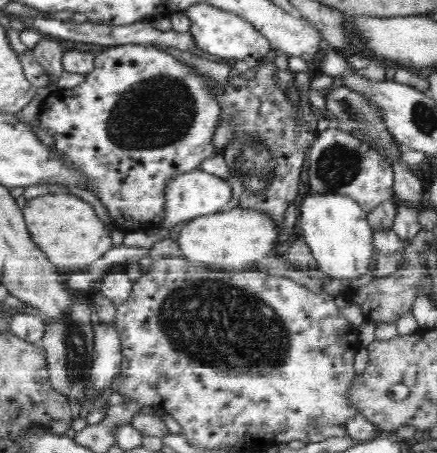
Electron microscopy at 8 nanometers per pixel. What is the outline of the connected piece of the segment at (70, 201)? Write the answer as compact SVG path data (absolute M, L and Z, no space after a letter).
M47 193L47 195L35 197L35 199L31 199L31 201L26 203L22 209L22 214L33 241L39 245L59 271L65 274L78 270L88 270L89 265L93 264L113 247L113 239L111 238L109 227L97 217L91 203L87 203L85 199L81 199L77 195Z

